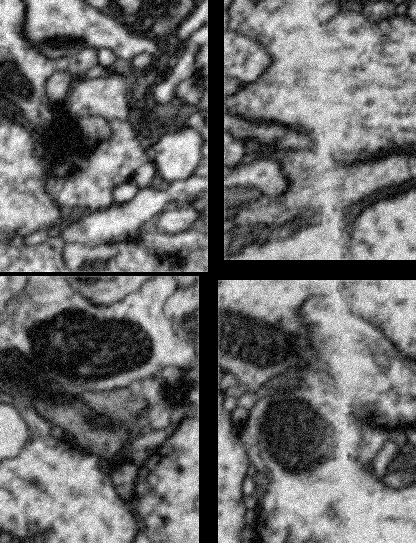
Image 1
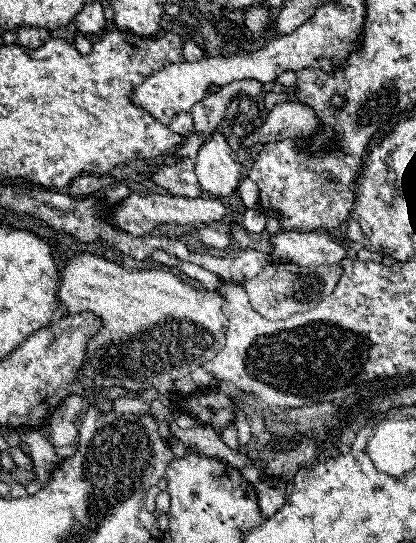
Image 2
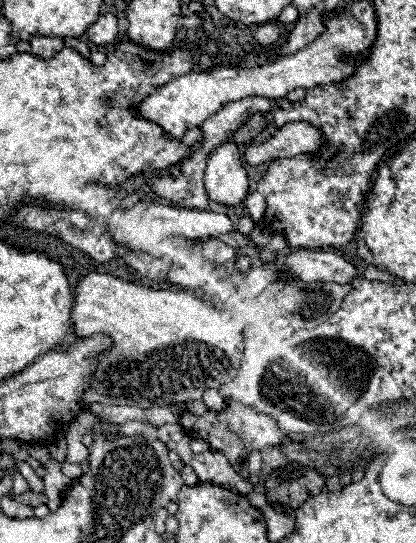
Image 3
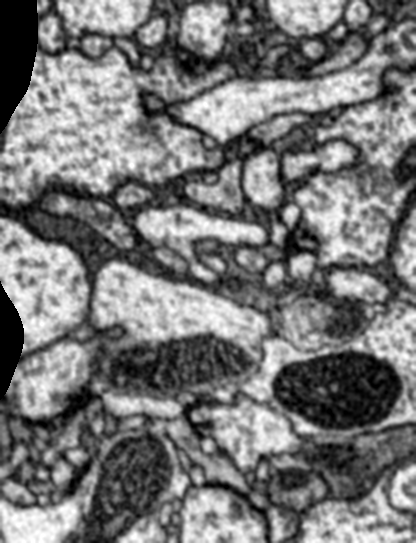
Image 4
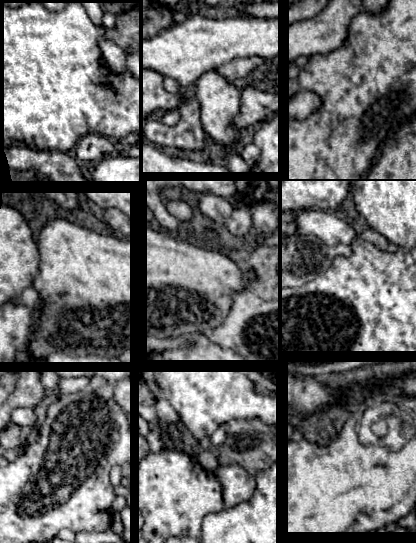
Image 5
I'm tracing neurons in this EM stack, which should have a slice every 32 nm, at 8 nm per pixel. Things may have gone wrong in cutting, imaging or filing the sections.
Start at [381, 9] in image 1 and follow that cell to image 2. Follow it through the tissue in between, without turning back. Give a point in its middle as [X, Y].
[33, 39]

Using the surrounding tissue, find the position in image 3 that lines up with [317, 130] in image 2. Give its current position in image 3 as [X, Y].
[328, 147]

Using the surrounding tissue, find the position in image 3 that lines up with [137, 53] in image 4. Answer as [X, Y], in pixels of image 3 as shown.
[89, 53]

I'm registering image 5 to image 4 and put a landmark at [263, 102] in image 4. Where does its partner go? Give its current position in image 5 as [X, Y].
[225, 43]

